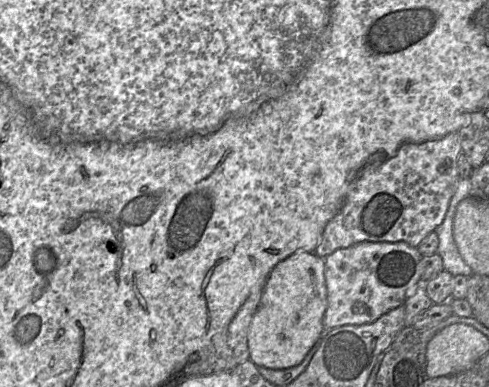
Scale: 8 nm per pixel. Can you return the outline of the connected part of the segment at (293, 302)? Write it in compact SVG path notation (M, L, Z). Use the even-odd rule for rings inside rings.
M295 252L279 262L270 272L259 306L247 335L249 360L257 367L286 369L300 364L323 331L323 317L328 307L324 259L312 252Z

